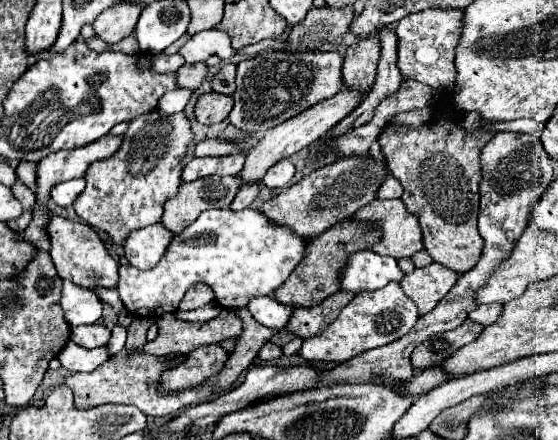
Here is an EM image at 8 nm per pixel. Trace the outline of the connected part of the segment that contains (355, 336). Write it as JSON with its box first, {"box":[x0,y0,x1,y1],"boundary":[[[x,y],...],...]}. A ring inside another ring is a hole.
{"box":[299,282,419,362],"boundary":[[[391,282],[375,292],[363,292],[355,296],[341,310],[333,324],[329,324],[321,334],[303,342],[299,354],[315,362],[345,362],[365,350],[379,348],[403,338],[415,326],[417,318],[419,312],[415,308],[415,302],[403,292],[399,282]]]}

